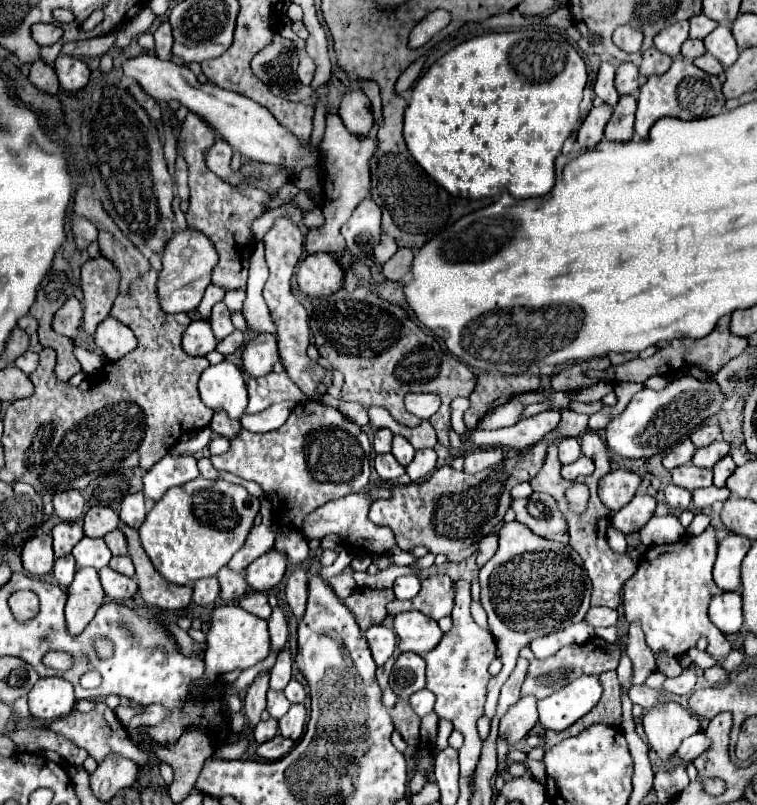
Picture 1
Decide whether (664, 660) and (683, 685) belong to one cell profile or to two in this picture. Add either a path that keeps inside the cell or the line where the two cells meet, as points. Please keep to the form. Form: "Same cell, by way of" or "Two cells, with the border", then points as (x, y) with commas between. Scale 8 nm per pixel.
Two cells, with the border (667, 677), (670, 677), (670, 679), (677, 678), (679, 677), (679, 675), (683, 673), (685, 669)

